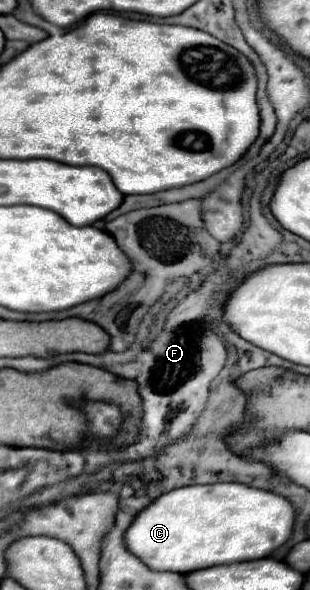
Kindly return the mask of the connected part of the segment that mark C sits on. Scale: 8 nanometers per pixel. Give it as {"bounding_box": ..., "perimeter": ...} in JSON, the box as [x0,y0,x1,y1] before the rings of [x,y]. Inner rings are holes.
{"bounding_box":[124,483,294,573],"perimeter":[[[242,483],[172,489],[144,507],[124,533],[124,545],[154,571],[188,573],[220,563],[264,559],[290,539],[294,507],[282,495]]]}

